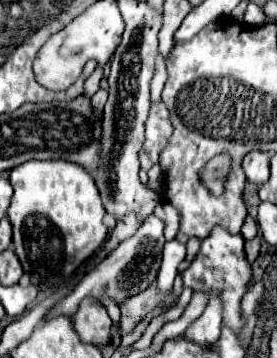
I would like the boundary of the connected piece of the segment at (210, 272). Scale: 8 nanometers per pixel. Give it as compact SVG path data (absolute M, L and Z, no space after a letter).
M216 226L200 246L200 254L196 260L182 272L184 286L192 290L214 292L224 300L224 320L222 326L230 326L234 330L242 328L244 320L240 318L240 298L246 294L252 280L252 266L244 256L244 238L242 234L228 234L228 230Z

